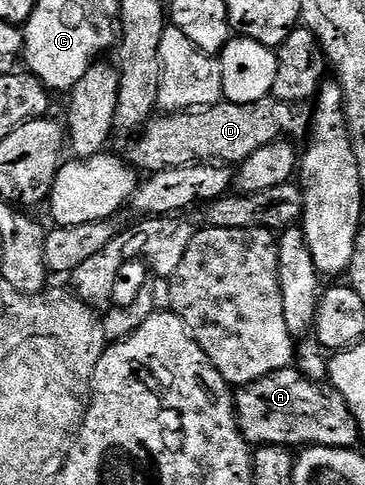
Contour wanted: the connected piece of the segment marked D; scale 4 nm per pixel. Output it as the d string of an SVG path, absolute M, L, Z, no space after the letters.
M272 95L255 103L222 100L220 105L210 105L207 109L154 116L132 138L133 146L129 149L127 161L134 169L146 174L194 163L240 163L255 155L259 147L267 147L267 143L282 138L304 138L310 129L310 110L301 103L278 101Z

